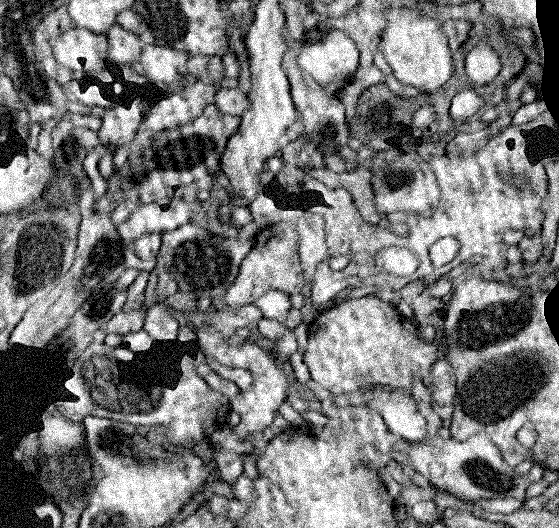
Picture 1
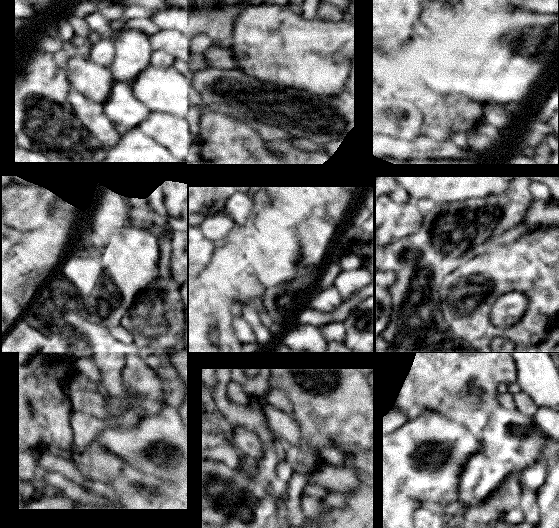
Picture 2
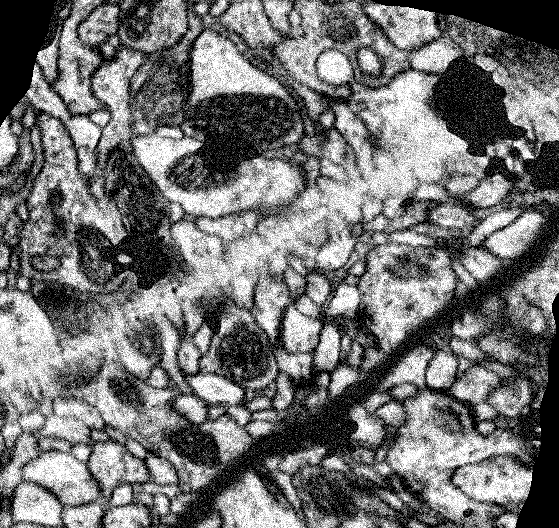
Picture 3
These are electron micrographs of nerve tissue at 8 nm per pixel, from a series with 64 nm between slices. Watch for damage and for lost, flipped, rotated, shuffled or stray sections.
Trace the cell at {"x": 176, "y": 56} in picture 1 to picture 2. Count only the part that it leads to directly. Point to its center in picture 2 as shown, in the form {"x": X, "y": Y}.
{"x": 93, "y": 80}

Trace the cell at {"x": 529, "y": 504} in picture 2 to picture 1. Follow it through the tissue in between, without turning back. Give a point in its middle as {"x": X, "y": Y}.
{"x": 474, "y": 470}

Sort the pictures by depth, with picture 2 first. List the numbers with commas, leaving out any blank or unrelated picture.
2, 3, 1

